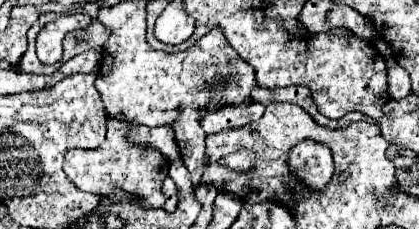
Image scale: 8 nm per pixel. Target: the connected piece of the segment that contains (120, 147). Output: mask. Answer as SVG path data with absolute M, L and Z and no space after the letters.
M107 119L107 139L101 149L81 151L71 149L65 155L65 173L81 189L95 193L99 197L113 197L113 189L121 189L143 201L145 209L161 209L165 205L165 195L161 183L169 173L169 161L153 147L137 145L129 141L129 123Z

